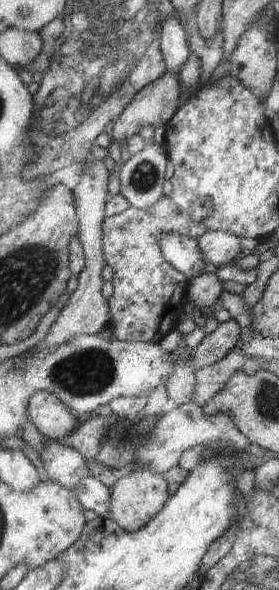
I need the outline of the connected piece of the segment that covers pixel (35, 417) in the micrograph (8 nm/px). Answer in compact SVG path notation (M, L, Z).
M35 391L29 399L28 417L46 439L66 440L81 424L82 418L55 393Z

